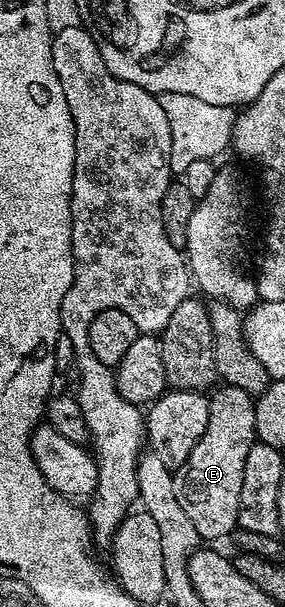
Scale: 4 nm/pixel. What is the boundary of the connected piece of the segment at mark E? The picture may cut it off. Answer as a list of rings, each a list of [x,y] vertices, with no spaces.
[[[221,385],[208,396],[208,401],[209,416],[203,437],[191,449],[189,460],[172,472],[175,497],[202,540],[217,539],[238,526],[243,465],[249,446],[255,441],[254,400],[245,391]]]

